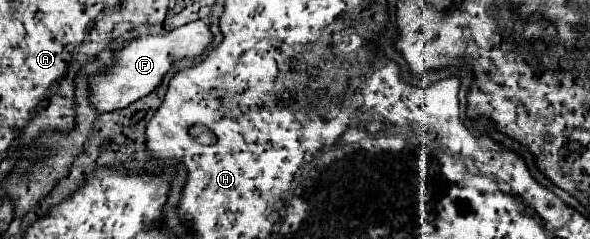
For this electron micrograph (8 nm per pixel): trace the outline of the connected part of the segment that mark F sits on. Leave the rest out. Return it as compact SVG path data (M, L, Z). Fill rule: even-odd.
M204 19L188 23L170 33L164 33L164 35L138 37L136 41L122 47L122 51L118 53L116 67L112 67L106 75L96 75L94 79L90 79L92 103L96 105L96 109L100 109L100 113L128 107L130 103L138 101L140 97L152 93L162 83L162 79L166 77L166 73L170 71L170 67L176 59L202 55L210 47L212 39L214 39L214 35L210 31L210 25Z

